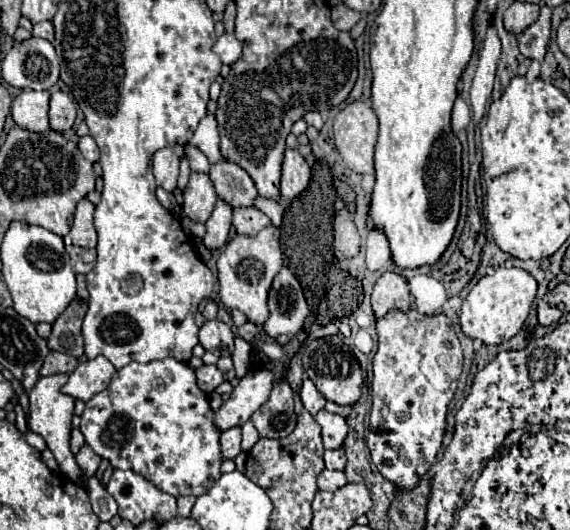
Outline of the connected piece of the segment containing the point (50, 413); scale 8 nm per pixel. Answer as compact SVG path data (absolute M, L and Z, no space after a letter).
M56 373L56 375L50 375L50 377L40 377L38 383L34 385L34 389L30 391L30 417L28 417L28 427L34 431L34 433L40 433L48 445L48 449L52 451L54 459L58 461L60 465L60 471L72 481L78 485L80 477L82 477L82 471L76 463L76 457L74 453L70 451L70 425L72 425L72 417L74 417L74 397L70 395L64 395L60 391L60 387L66 383L68 375L64 373Z

